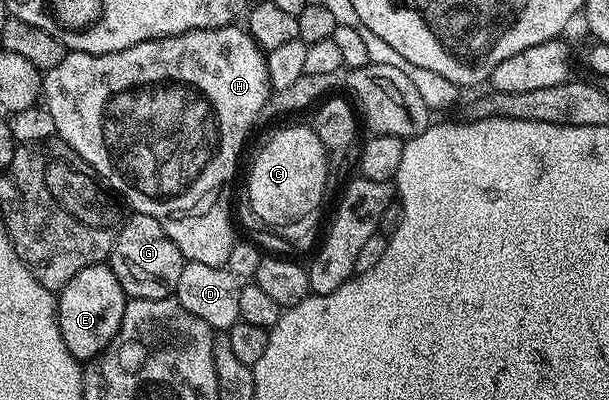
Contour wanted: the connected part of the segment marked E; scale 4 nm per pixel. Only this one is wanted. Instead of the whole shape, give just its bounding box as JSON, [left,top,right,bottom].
[56,262,128,362]

